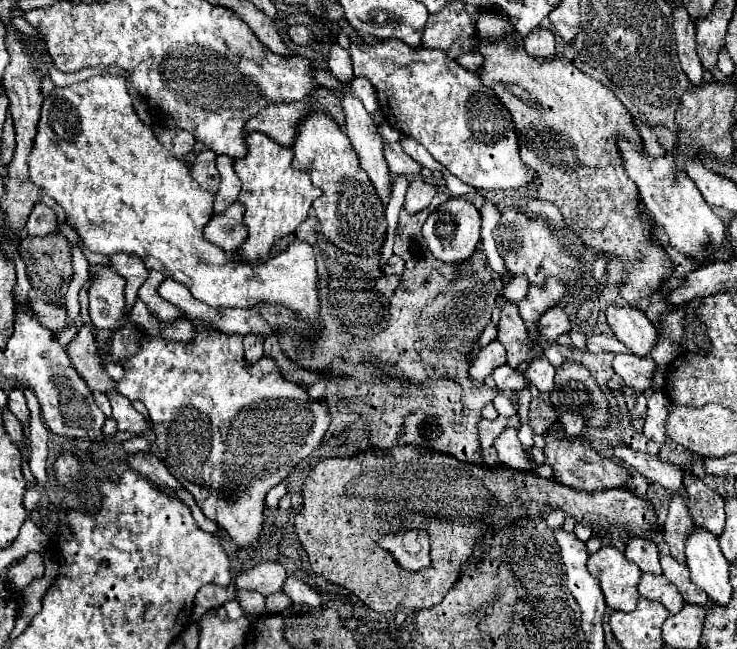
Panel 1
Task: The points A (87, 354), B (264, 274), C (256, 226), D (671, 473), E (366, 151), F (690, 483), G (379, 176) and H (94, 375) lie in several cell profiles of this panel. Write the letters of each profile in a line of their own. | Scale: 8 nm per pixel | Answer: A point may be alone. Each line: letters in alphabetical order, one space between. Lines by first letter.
A H
B
C
D
E G
F

